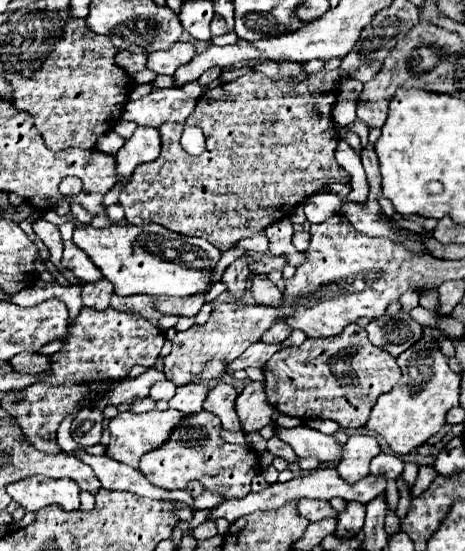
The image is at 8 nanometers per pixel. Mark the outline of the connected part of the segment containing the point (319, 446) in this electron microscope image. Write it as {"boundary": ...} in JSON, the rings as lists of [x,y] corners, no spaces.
{"boundary":[[[306,425],[294,427],[294,429],[284,429],[284,427],[276,427],[276,433],[292,445],[292,449],[296,451],[296,455],[302,457],[314,457],[320,463],[328,463],[328,461],[338,461],[342,457],[342,443],[336,441],[334,435],[324,435],[316,429],[310,429]]]}

